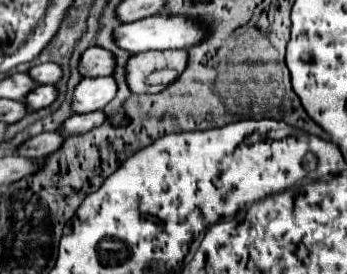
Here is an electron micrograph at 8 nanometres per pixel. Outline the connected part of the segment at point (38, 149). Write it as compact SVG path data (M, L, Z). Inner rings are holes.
M42 132L34 138L30 138L28 142L24 142L18 148L18 154L28 156L28 158L46 158L52 152L56 152L64 142L64 136L60 132Z

